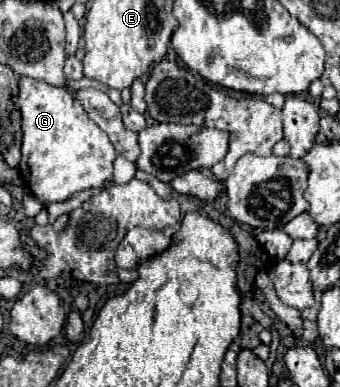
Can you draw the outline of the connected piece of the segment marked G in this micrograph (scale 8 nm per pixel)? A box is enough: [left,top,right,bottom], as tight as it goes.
[16,77,116,225]

